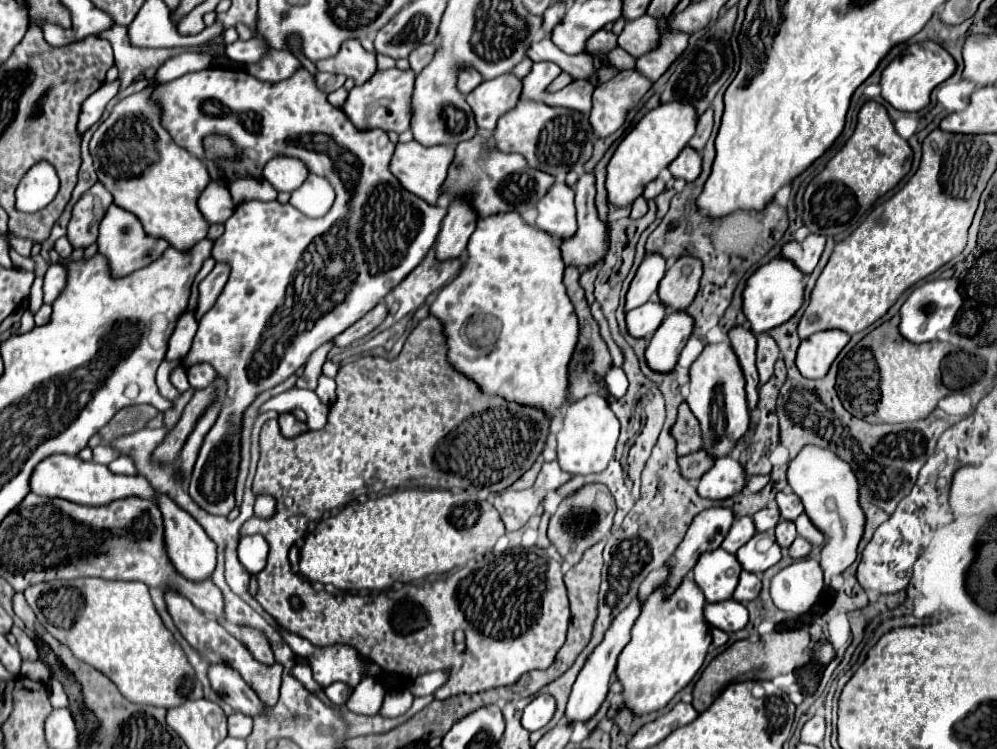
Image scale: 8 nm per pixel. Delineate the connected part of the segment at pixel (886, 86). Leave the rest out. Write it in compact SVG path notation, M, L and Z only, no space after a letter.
M922 41L914 45L914 51L906 57L898 57L894 59L882 73L880 79L880 87L882 87L882 97L898 111L904 113L916 113L920 109L924 109L930 103L930 93L936 85L944 83L946 79L950 79L956 71L956 61L954 57L942 49L938 43L934 41Z

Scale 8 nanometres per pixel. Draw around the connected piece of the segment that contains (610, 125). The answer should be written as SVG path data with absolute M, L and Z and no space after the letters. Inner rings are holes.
M636 69L620 71L610 81L594 89L590 123L598 137L608 137L622 127L628 111L638 105L644 93L652 87L652 81Z

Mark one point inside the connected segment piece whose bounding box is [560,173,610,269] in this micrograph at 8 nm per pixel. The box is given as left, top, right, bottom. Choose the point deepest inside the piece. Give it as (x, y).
(589, 246)

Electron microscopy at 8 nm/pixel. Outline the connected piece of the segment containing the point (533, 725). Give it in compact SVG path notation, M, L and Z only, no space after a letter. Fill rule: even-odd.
M540 693L526 705L522 715L522 727L528 731L538 731L552 719L554 711L556 711L554 697L550 693Z

